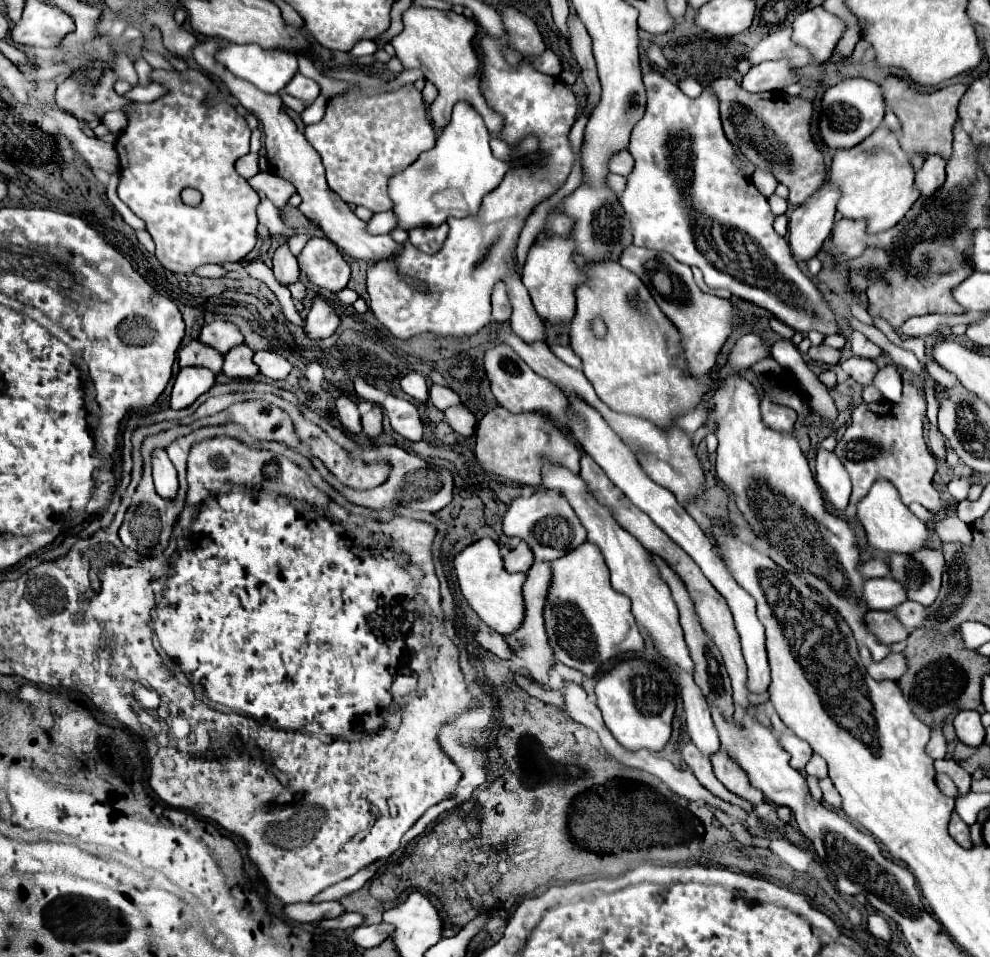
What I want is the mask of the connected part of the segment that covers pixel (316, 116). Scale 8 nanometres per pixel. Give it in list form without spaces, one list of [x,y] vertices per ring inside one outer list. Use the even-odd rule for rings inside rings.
[[[320,95],[309,107],[307,107],[303,113],[301,113],[301,119],[305,125],[318,123],[325,114],[327,105],[327,99]]]

